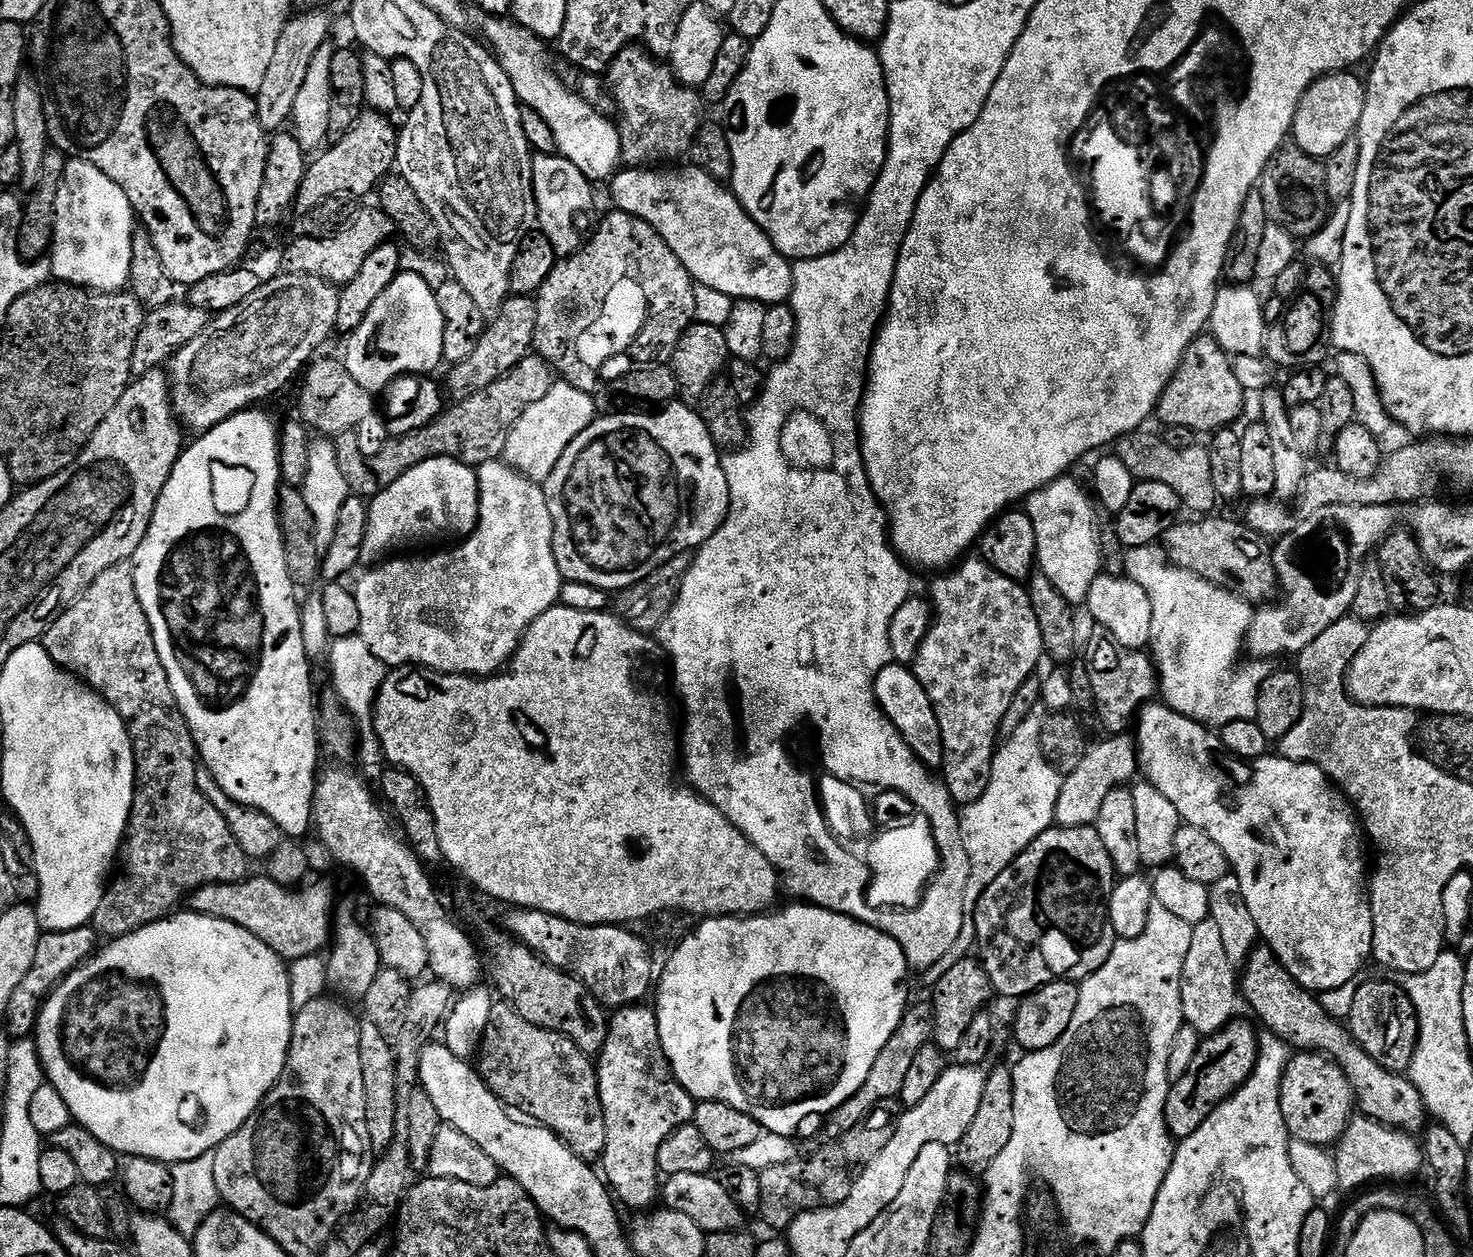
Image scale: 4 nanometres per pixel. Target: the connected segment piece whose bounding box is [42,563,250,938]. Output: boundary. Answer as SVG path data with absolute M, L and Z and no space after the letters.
M127 563L115 564L106 574L98 574L83 596L53 620L42 643L59 668L83 680L116 709L128 728L136 759L136 797L118 857L118 871L96 911L94 927L97 933L101 937L108 936L104 938L128 936L173 915L202 886L237 884L245 879L249 875L250 857L238 846L238 838L230 834L223 814L204 797L202 790L198 790L196 740L170 690L170 678L162 666L162 658L158 658L152 627L142 610L142 602L138 602L131 567Z

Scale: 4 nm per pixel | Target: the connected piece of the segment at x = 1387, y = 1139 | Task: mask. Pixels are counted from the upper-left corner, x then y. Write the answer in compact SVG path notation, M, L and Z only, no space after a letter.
M1363 1114L1355 1115L1349 1121L1347 1130L1335 1145L1334 1155L1340 1173L1340 1186L1344 1190L1364 1190L1373 1182L1408 1180L1418 1175L1420 1167L1423 1169L1426 1164L1421 1141L1415 1135L1401 1132L1399 1128L1388 1128Z

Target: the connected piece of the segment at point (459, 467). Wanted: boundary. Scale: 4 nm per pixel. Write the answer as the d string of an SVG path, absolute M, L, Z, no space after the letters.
M434 458L430 462L422 462L394 486L386 486L386 490L379 492L377 496L371 497L368 505L368 526L366 528L366 542L362 544L360 564L364 566L375 566L387 561L389 557L399 550L403 544L413 540L416 544L424 544L427 540L440 540L443 536L460 536L456 538L467 538L475 532L480 525L480 477L477 469L470 464L463 464L450 458Z

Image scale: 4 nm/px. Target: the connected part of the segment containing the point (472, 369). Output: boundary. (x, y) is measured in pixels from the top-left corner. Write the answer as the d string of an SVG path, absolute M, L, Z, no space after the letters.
M509 295L504 307L493 320L496 321L493 324L491 321L485 327L478 342L478 350L474 350L474 354L470 354L466 362L458 362L447 369L447 391L452 391L456 400L465 400L470 398L470 394L478 394L478 390L486 390L490 382L498 382L498 378L514 370L514 366L518 366L518 362L522 362L522 358L526 358L533 351L534 330L538 326L538 310L533 297Z

